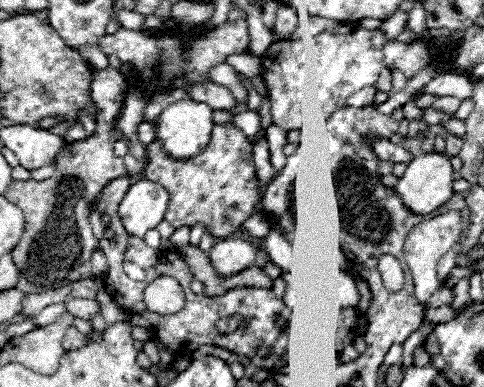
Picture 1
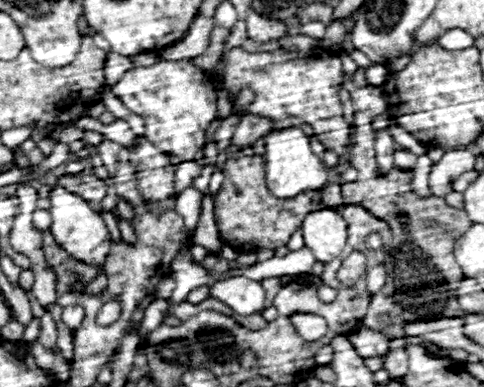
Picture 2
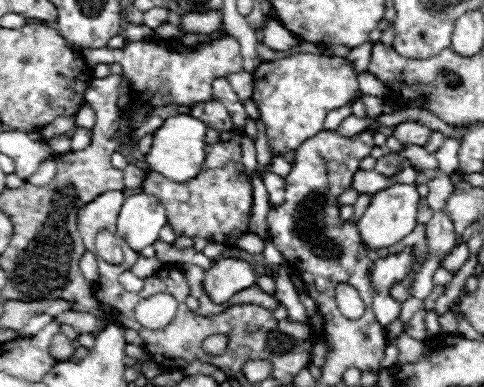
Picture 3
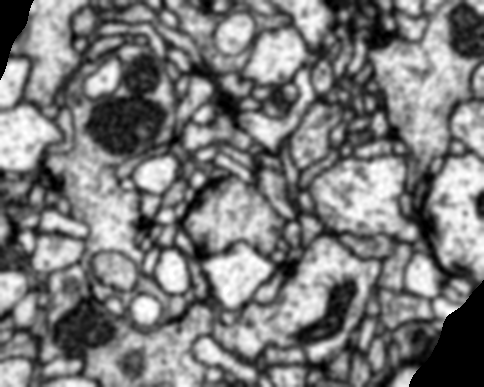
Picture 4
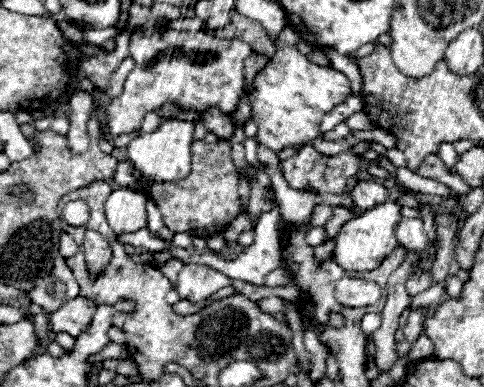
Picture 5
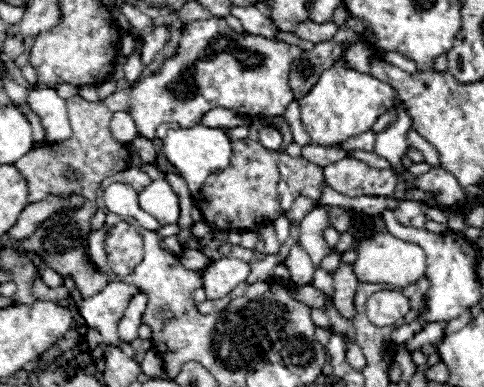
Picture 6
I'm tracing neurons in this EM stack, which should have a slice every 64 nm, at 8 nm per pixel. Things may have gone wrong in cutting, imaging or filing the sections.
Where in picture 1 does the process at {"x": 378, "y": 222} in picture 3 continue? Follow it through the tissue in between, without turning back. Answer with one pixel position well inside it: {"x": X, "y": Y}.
{"x": 429, "y": 183}

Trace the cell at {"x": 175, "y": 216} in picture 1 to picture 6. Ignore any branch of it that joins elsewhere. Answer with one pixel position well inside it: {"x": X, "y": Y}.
{"x": 244, "y": 198}

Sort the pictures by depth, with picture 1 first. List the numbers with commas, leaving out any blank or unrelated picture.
1, 3, 2, 5, 4, 6

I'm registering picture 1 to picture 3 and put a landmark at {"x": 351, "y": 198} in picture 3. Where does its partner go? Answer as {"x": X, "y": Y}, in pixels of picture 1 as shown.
{"x": 384, "y": 173}

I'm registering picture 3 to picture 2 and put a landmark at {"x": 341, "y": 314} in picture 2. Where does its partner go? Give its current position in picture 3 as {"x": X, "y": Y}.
{"x": 120, "y": 301}

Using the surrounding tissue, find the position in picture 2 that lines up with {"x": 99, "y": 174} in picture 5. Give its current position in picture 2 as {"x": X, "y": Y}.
{"x": 356, "y": 201}

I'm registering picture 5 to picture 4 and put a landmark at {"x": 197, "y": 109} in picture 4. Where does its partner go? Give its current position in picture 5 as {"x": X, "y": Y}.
{"x": 272, "y": 283}

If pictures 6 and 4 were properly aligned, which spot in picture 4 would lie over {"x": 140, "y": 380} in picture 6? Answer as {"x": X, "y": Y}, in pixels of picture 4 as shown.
{"x": 19, "y": 175}

